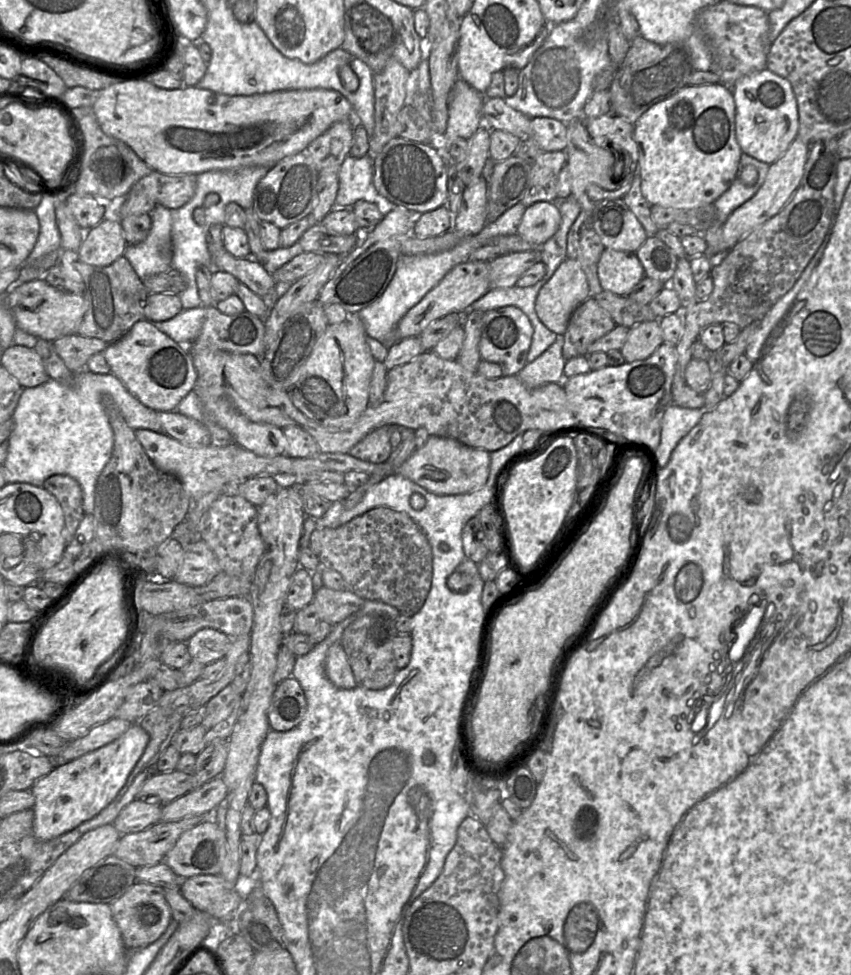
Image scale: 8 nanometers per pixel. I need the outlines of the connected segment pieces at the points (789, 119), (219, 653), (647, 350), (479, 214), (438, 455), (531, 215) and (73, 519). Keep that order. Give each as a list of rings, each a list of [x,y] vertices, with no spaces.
[[[764,69],[739,79],[731,90],[735,103],[735,136],[742,153],[771,165],[787,151],[798,134],[798,110],[791,84]]]
[[[203,628],[197,631],[186,645],[192,660],[205,666],[225,657],[231,645],[231,638],[219,630]]]
[[[659,320],[644,321],[631,327],[620,352],[625,363],[648,358],[664,342]]]
[[[480,177],[474,184],[466,186],[455,219],[454,230],[463,236],[474,236],[480,233],[487,224],[487,201],[488,183],[483,177]]]
[[[430,436],[427,442],[395,468],[392,473],[403,475],[431,493],[437,495],[459,495],[472,492],[485,485],[490,471],[490,453],[468,447],[450,437]]]
[[[538,201],[528,206],[517,233],[534,246],[543,245],[559,229],[561,214],[555,202]]]
[[[52,475],[42,486],[56,497],[64,515],[62,536],[66,545],[73,539],[84,516],[82,490],[79,483],[68,475]]]

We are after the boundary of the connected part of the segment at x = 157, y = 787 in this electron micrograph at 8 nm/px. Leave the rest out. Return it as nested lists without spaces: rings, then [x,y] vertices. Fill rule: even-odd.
[[[178,770],[171,772],[153,772],[143,783],[137,798],[149,802],[166,804],[191,790],[191,774]]]

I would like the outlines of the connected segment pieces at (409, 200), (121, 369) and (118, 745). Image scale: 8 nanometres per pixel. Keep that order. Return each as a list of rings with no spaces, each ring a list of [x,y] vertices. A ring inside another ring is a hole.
[[[396,137],[374,158],[372,187],[390,202],[418,213],[434,210],[446,203],[447,182],[446,161],[441,152],[429,143]]]
[[[146,318],[137,321],[121,339],[108,343],[103,355],[110,372],[118,377],[142,404],[155,411],[176,411],[179,402],[196,386],[197,372],[188,349],[185,345],[176,343]]]
[[[133,723],[115,741],[69,762],[56,764],[49,774],[40,778],[30,789],[35,798],[32,807],[34,813],[34,836],[40,840],[50,840],[97,815],[115,799],[119,791],[124,787],[129,774],[142,756],[148,742],[148,733],[138,723]]]

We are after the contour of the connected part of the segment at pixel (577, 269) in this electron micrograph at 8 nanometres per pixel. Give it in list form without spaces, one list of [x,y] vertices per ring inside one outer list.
[[[567,257],[540,289],[535,310],[549,330],[564,335],[573,311],[589,297],[585,272],[577,260]]]

